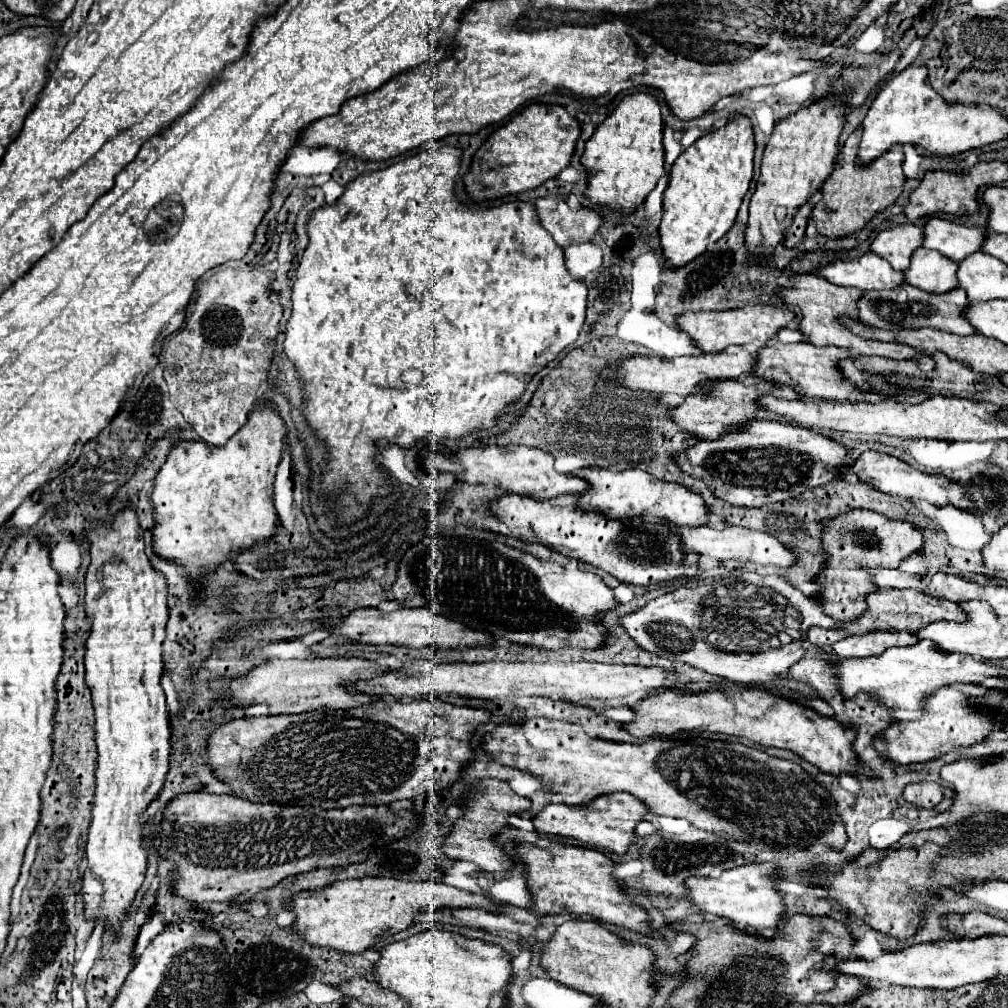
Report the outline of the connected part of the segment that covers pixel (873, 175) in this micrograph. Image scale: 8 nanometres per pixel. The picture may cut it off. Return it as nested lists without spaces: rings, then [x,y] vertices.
[[[894,145],[894,149],[890,149],[878,161],[872,161],[866,167],[858,167],[858,163],[836,165],[834,173],[826,179],[822,187],[822,199],[812,209],[812,219],[818,233],[828,239],[842,239],[854,235],[862,231],[876,213],[894,205],[906,181],[902,173],[902,159],[902,147]]]

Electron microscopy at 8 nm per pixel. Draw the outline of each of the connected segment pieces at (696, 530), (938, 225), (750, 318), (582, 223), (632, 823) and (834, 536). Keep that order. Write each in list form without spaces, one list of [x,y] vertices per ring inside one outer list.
[[[668,523],[672,531],[676,531],[688,551],[696,551],[706,559],[714,559],[716,563],[724,561],[752,561],[756,565],[774,565],[774,567],[792,567],[798,559],[794,553],[784,547],[782,543],[776,541],[776,537],[764,533],[764,531],[752,531],[746,527],[736,527],[736,525],[724,525],[722,529],[714,529],[708,525],[702,527],[676,527]]]
[[[932,217],[924,225],[924,247],[940,251],[948,259],[960,263],[970,253],[982,249],[986,233],[986,227],[964,227],[946,219]]]
[[[748,305],[742,309],[730,311],[702,311],[702,313],[684,313],[676,319],[682,331],[686,331],[704,353],[720,353],[730,345],[746,345],[746,343],[768,343],[776,337],[776,333],[786,327],[794,319],[794,313],[780,307],[770,305]]]
[[[542,197],[534,203],[540,225],[552,235],[552,239],[562,247],[570,247],[578,241],[592,241],[600,227],[600,215],[588,209],[570,209],[558,197]]]
[[[612,793],[594,799],[592,803],[583,806],[569,806],[566,804],[550,803],[544,807],[540,815],[536,815],[532,821],[536,825],[538,835],[554,835],[554,837],[566,837],[580,843],[586,843],[594,849],[602,849],[608,853],[624,855],[628,847],[632,845],[632,839],[636,835],[636,825],[644,821],[648,815],[646,803],[632,797],[630,793]]]
[[[856,509],[844,513],[842,517],[836,517],[834,521],[826,521],[822,545],[830,553],[830,557],[826,571],[816,579],[816,583],[824,587],[820,591],[820,599],[826,607],[824,613],[844,623],[862,617],[862,613],[866,611],[866,593],[874,593],[874,589],[878,589],[866,569],[896,569],[906,557],[922,551],[924,537],[910,521],[894,521],[874,511]]]

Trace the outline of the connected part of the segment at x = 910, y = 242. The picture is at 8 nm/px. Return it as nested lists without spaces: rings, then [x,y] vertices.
[[[908,223],[878,233],[872,251],[884,257],[896,271],[906,271],[912,253],[922,245],[922,229]]]

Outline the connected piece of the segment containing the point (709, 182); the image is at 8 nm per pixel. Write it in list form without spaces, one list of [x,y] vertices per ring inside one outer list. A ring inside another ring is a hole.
[[[738,117],[736,121],[730,121],[728,125],[720,127],[714,133],[706,133],[702,139],[698,139],[694,145],[682,151],[682,155],[672,165],[670,183],[662,197],[664,213],[660,223],[660,247],[668,269],[688,265],[690,261],[694,261],[694,257],[706,253],[708,245],[724,237],[726,231],[734,225],[742,197],[746,195],[752,181],[752,157],[754,157],[754,133],[746,117]]]

